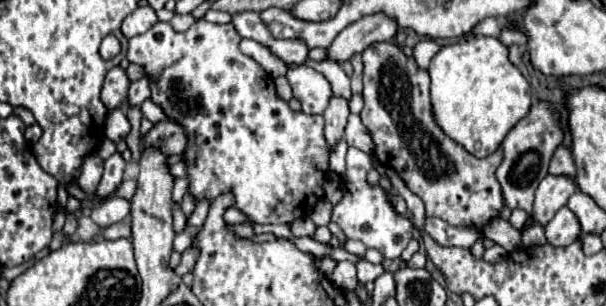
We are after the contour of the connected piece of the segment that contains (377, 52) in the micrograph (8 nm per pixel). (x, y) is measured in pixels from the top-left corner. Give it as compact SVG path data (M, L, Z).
M379 42L367 46L363 50L363 64L365 64L365 72L363 72L365 108L361 110L361 120L375 142L373 154L377 156L377 160L385 168L387 166L393 168L405 180L411 192L421 196L427 208L427 216L437 216L451 226L469 228L469 230L479 230L485 224L489 224L493 218L497 218L505 206L499 182L495 178L495 170L503 160L501 148L495 150L491 156L475 158L461 144L447 138L447 134L439 128L439 124L433 118L427 70L421 70L415 64L415 60L405 56L393 42Z

